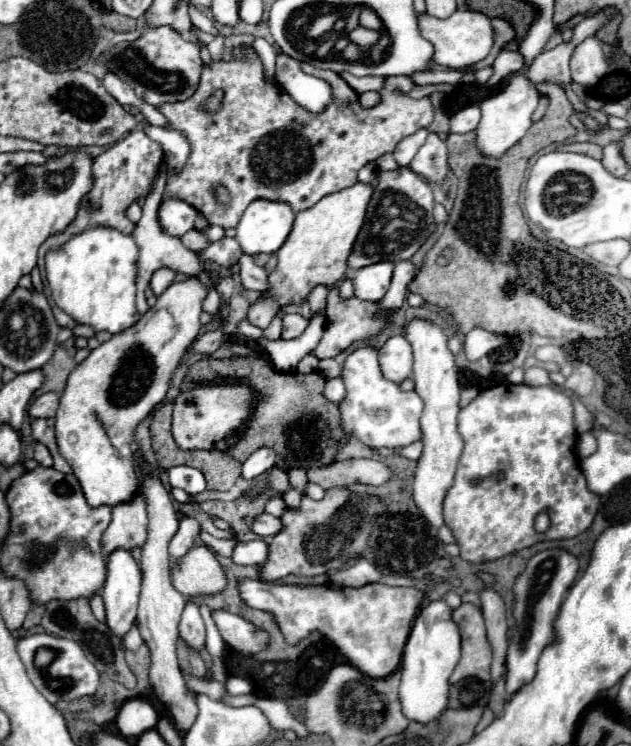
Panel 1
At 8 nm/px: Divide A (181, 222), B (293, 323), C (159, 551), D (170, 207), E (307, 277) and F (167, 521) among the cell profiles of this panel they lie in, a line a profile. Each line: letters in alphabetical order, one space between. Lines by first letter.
A D
B
C F
E

